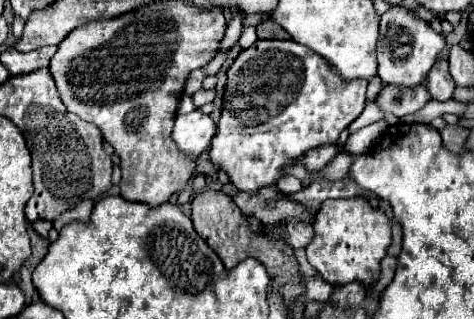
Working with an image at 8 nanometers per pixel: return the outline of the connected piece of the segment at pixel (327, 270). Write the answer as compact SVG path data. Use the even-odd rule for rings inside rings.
M339 198L325 200L313 222L313 240L307 244L307 260L319 272L319 276L333 286L347 282L361 282L365 286L375 284L379 278L379 262L391 244L391 222L381 208L373 208L365 198Z

